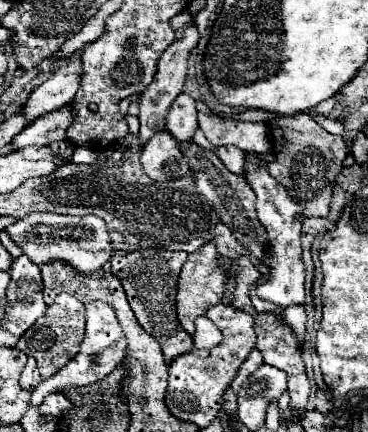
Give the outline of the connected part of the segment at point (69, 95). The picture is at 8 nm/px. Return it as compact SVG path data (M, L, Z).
M74 55L70 57L68 65L54 71L50 79L46 79L40 87L36 87L30 93L28 101L22 107L22 115L26 117L26 121L40 119L42 115L68 105L78 91L80 73L82 73L80 55Z

